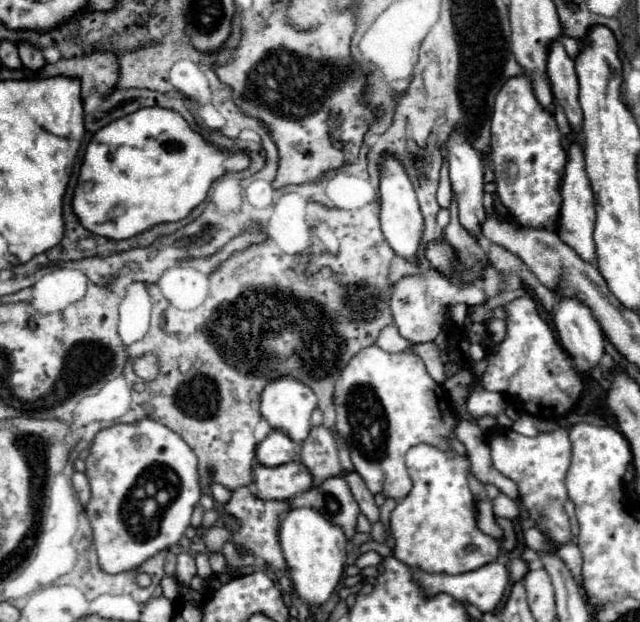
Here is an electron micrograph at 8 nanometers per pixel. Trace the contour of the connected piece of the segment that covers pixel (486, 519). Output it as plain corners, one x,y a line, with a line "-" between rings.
479,501
477,503
477,525
483,533
499,539
503,533
499,529
499,525
495,523
495,515
491,509
491,501

